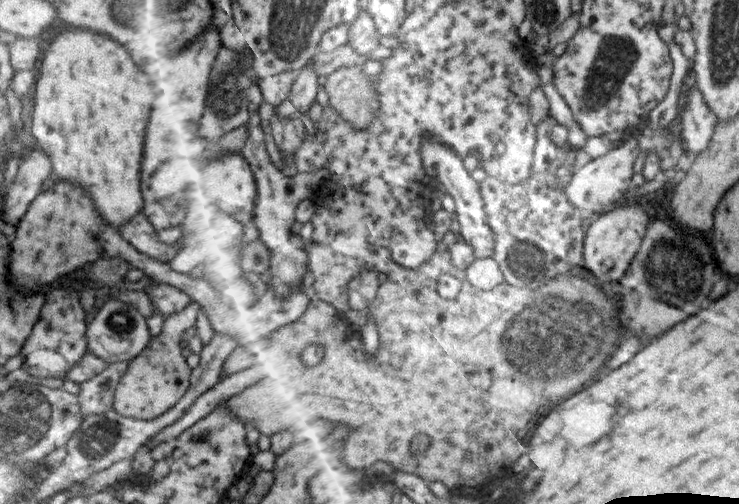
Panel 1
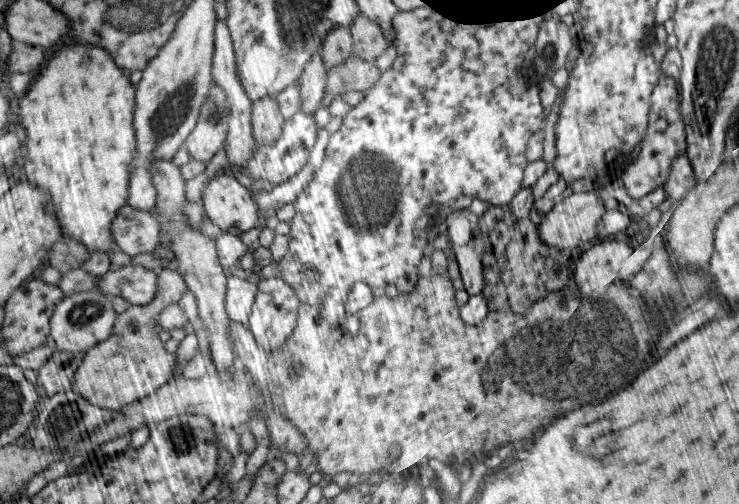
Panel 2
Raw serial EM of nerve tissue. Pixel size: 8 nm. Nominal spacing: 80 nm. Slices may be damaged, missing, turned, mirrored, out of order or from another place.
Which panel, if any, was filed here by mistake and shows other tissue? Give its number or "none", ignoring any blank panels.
none

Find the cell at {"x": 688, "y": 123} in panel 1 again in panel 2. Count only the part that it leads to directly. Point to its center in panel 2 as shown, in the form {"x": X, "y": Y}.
{"x": 679, "y": 179}

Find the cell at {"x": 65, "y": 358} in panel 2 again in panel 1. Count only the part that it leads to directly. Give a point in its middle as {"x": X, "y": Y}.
{"x": 97, "y": 396}

